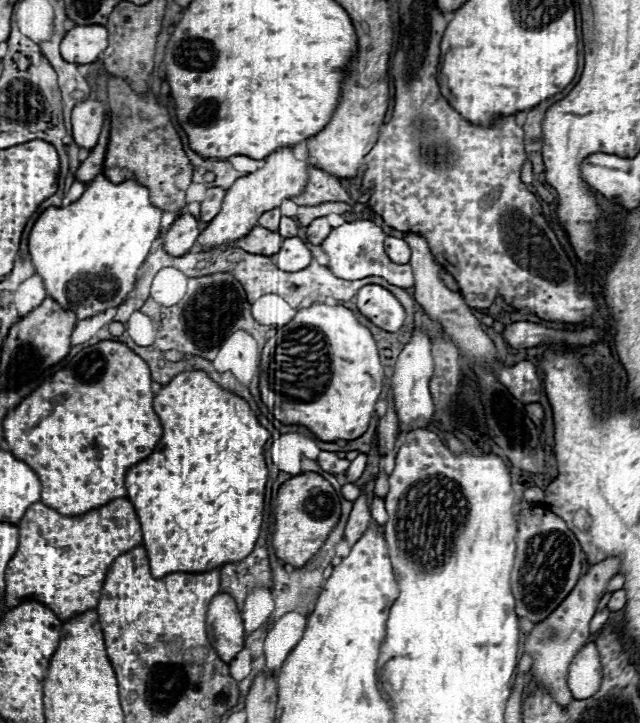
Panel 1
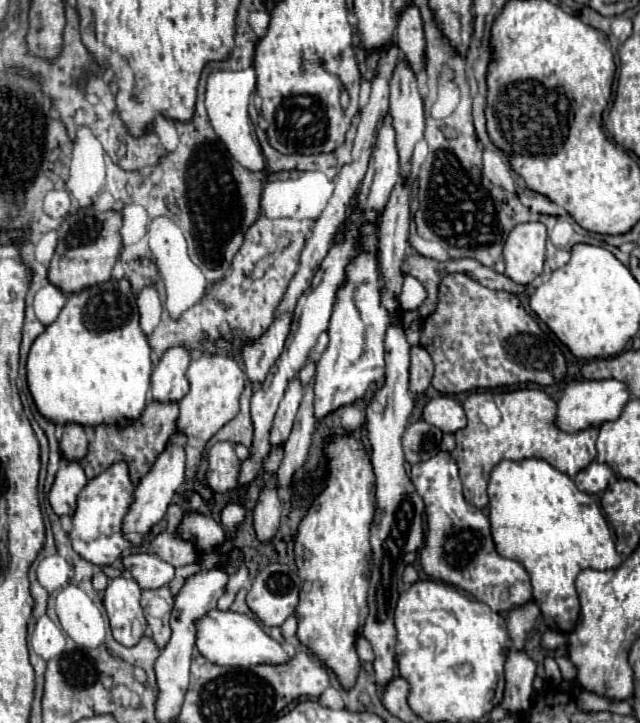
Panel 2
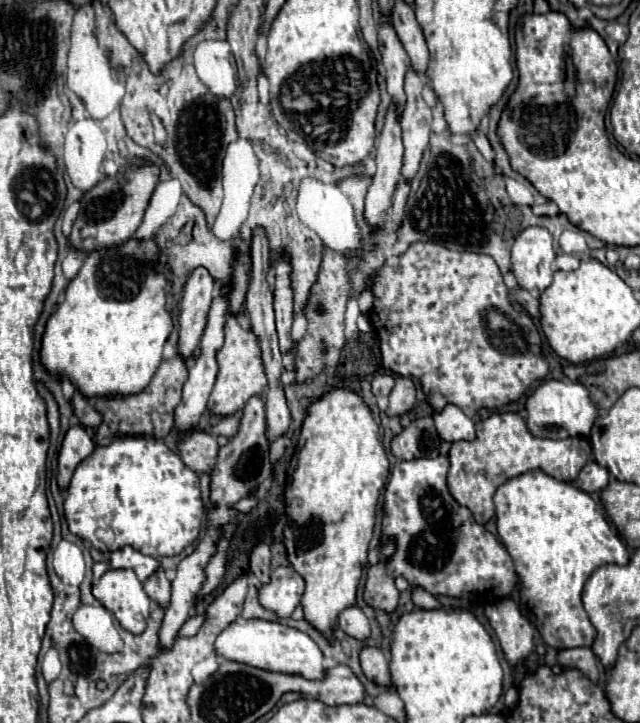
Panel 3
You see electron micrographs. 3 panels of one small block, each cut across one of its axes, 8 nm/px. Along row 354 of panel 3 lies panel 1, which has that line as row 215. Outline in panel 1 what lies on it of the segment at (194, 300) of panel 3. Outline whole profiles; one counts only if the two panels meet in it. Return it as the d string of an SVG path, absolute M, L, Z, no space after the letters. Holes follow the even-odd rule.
M182 214L182 216L176 218L176 222L166 232L162 248L170 256L184 256L194 246L198 234L200 234L198 220L190 214Z

